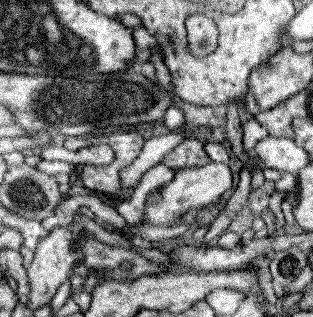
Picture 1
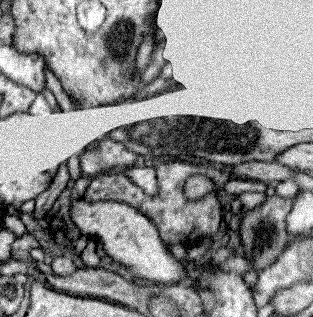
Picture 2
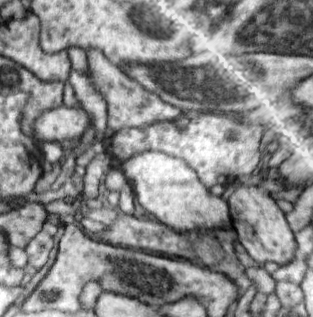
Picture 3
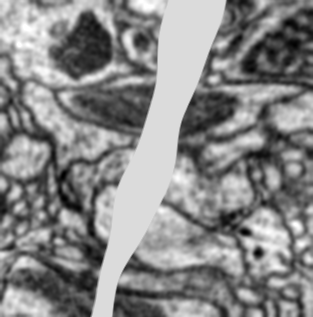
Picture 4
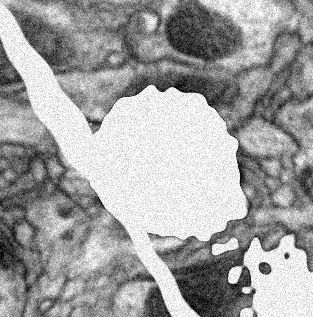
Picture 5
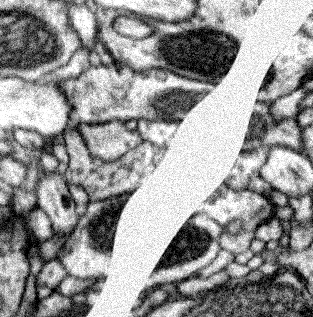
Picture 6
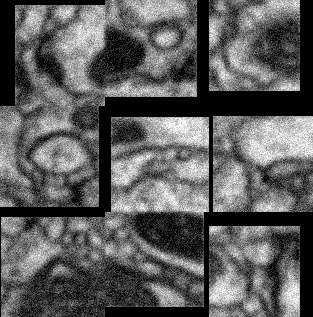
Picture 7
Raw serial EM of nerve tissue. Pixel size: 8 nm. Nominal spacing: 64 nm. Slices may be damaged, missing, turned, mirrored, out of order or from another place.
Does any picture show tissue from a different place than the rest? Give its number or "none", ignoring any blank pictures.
none

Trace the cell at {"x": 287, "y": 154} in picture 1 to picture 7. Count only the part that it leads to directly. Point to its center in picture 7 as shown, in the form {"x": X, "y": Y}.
{"x": 60, "y": 154}

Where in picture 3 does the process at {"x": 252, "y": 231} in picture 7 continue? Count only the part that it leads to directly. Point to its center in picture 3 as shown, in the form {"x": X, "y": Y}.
{"x": 263, "y": 232}

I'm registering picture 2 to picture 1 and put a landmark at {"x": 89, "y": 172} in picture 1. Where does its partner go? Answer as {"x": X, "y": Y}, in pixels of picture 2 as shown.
{"x": 206, "y": 206}

